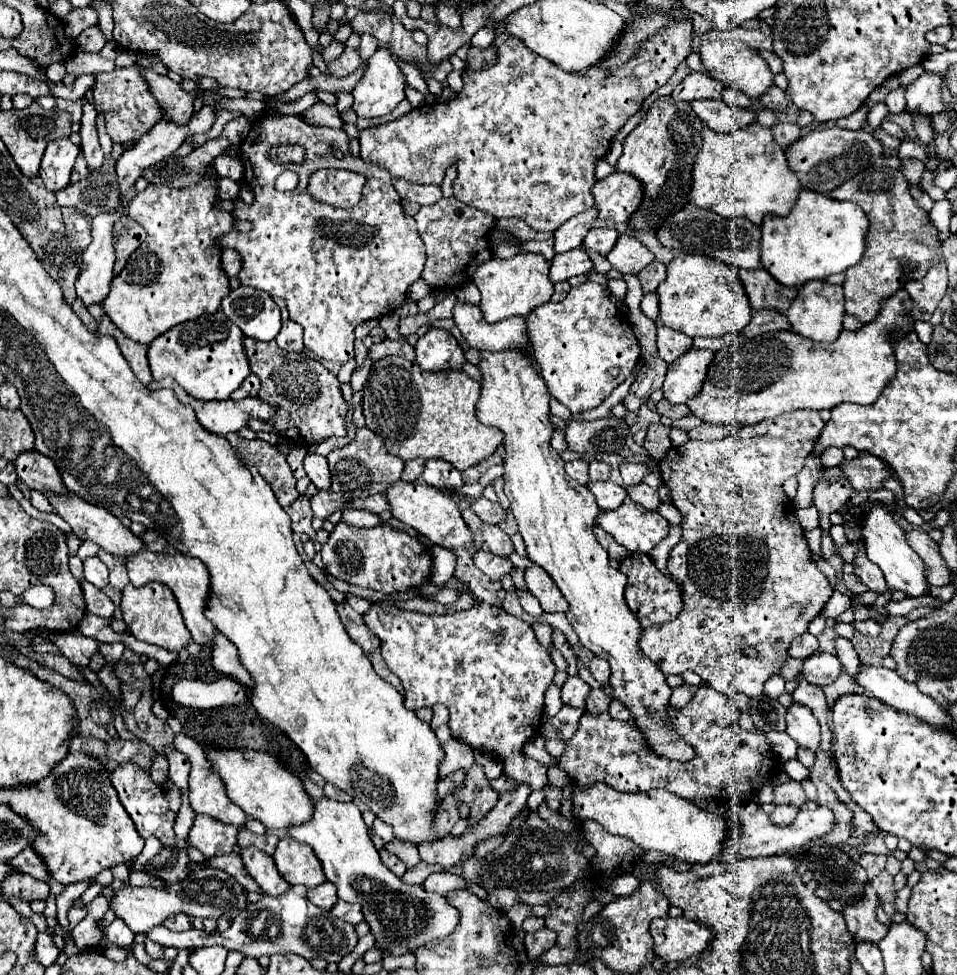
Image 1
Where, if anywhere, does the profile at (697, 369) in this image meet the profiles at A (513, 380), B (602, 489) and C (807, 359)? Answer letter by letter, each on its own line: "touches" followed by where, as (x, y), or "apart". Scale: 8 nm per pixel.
A: apart
B: apart
C: touches (703, 382)

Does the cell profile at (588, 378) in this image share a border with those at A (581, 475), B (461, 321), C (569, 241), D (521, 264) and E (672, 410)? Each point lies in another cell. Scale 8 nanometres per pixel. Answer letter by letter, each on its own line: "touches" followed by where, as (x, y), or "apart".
A: apart
B: touches (527, 334)
C: apart
D: touches (536, 307)
E: apart

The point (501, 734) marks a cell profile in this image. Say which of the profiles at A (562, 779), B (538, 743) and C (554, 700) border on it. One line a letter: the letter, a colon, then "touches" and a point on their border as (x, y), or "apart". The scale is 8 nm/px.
A: touches (547, 776)
B: touches (529, 756)
C: touches (543, 700)

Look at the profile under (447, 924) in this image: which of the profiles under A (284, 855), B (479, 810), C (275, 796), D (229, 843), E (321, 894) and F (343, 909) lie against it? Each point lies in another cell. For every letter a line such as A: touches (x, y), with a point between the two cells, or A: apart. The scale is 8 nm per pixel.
A: touches (313, 853)
B: apart
C: touches (304, 821)
D: apart
E: touches (335, 887)
F: touches (356, 902)

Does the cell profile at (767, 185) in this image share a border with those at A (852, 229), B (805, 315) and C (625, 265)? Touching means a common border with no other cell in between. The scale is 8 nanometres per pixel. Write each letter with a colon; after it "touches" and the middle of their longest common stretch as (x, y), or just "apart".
A: touches (781, 216)
B: apart
C: apart

